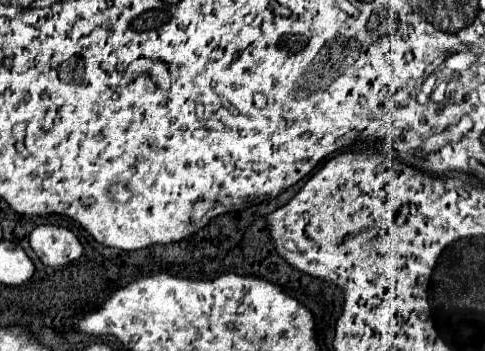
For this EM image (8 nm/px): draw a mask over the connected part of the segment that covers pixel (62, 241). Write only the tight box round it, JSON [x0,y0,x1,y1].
[30,226,82,266]

